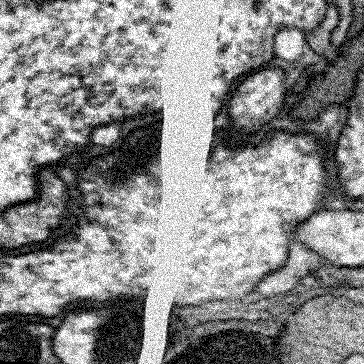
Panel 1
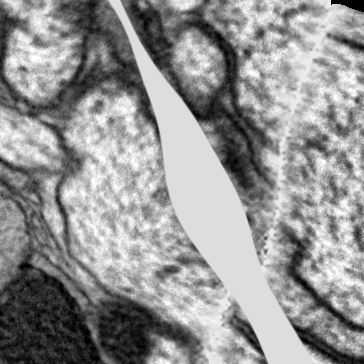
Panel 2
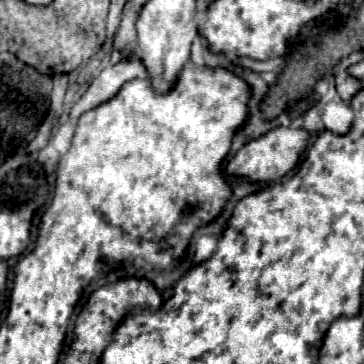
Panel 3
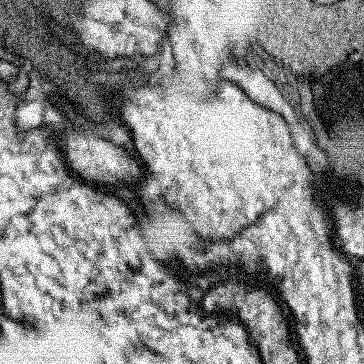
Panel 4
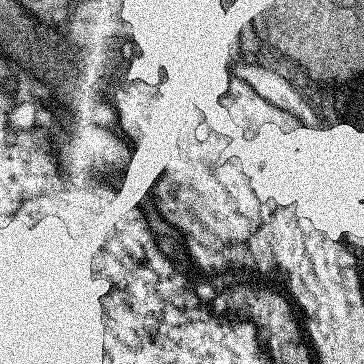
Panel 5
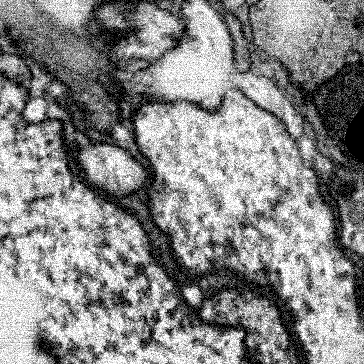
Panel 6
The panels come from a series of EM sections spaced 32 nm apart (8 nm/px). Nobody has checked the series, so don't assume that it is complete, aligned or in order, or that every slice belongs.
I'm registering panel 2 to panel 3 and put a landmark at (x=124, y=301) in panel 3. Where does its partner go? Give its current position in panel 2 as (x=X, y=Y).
(x=287, y=275)

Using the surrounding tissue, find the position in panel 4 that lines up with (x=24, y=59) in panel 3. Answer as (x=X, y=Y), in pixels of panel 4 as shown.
(x=339, y=59)

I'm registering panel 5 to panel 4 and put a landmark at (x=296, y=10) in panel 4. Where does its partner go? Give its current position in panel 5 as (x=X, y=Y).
(x=316, y=13)

